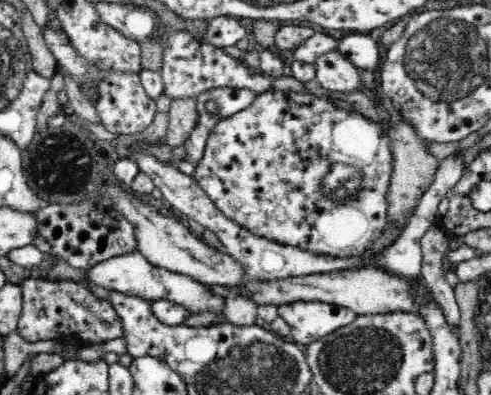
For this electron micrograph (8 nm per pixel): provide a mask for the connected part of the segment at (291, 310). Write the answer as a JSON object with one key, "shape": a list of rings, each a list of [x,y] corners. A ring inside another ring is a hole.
{"shape":[[[293,301],[277,306],[278,314],[291,326],[289,340],[304,347],[349,325],[358,315],[321,301]]]}

